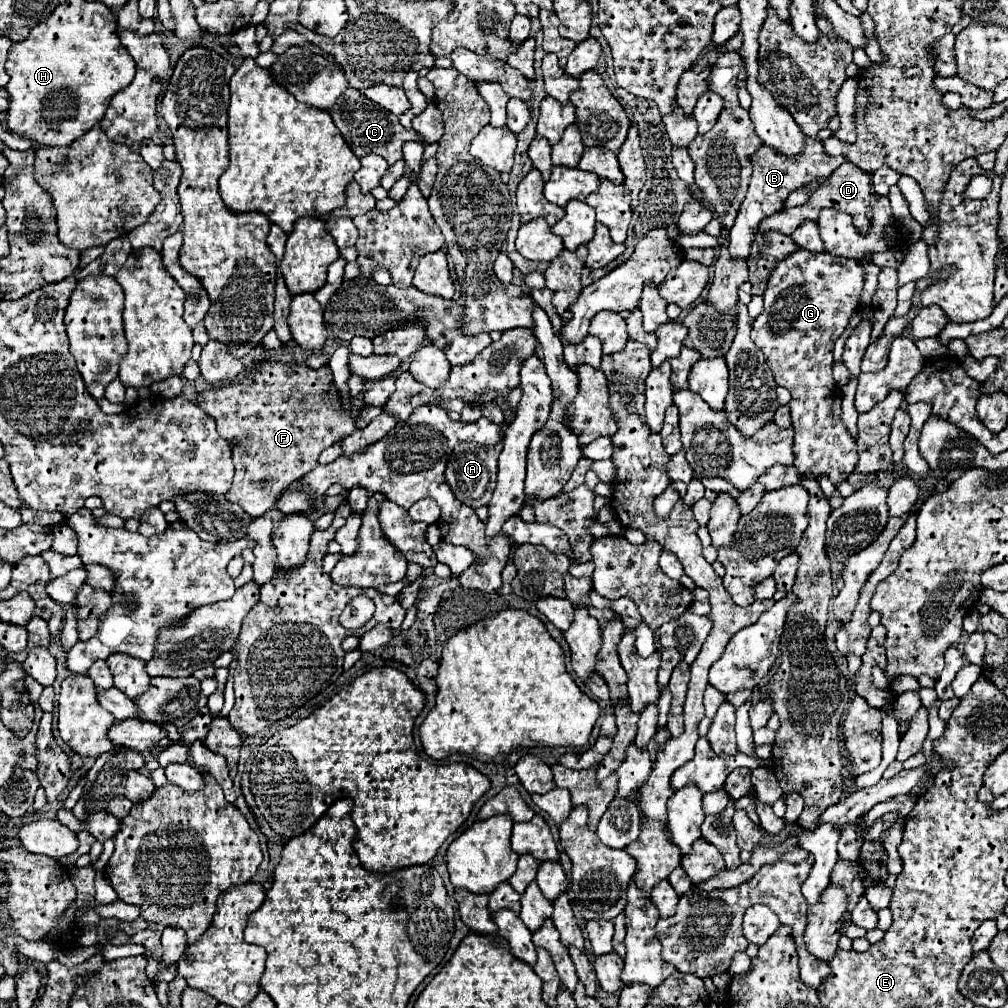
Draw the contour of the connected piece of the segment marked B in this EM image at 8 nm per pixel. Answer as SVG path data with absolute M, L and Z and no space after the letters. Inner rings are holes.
M804 137L804 149L794 157L786 157L786 155L774 151L772 147L762 145L758 149L758 153L754 153L754 157L752 157L752 169L754 171L752 171L750 187L748 187L746 199L740 207L738 219L736 219L734 227L730 229L730 235L732 235L730 255L734 259L748 259L750 243L752 243L762 219L766 219L768 215L778 213L782 207L788 209L788 207L794 207L794 205L800 205L802 201L806 201L810 191L814 191L818 187L818 185L810 185L810 183L826 181L830 177L830 173L834 173L834 169L838 169L842 165L842 161L846 161L846 159L824 155L822 153L822 141L816 141L812 137ZM800 187L804 187L804 189L800 189Z

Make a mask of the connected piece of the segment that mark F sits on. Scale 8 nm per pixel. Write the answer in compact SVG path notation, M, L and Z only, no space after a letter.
M264 359L258 361L242 379L226 387L214 387L198 393L196 403L210 417L214 417L220 435L232 445L236 475L232 479L230 491L226 493L226 499L238 503L252 517L264 515L270 507L274 507L276 497L290 483L302 479L306 473L310 473L310 469L318 465L318 455L326 447L336 443L336 439L344 439L356 429L352 417L340 403L340 391L334 385L328 365L320 369L310 369L306 365L288 365Z

